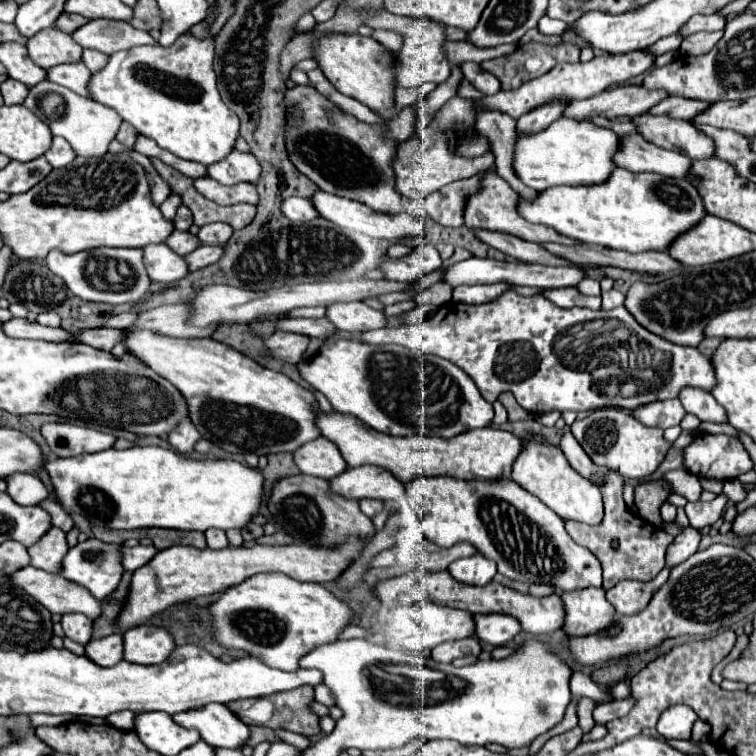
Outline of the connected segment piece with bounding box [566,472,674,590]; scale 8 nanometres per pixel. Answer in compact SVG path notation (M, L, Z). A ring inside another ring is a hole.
M610 472L606 484L602 486L604 496L604 520L600 526L588 526L568 520L566 530L574 538L574 542L588 548L602 564L604 570L604 590L610 590L614 584L626 578L648 582L652 580L662 568L664 568L664 554L668 544L674 540L674 536L666 534L662 528L646 522L644 518L638 518L638 514L632 514L630 508L624 504L622 498L622 476L616 472ZM618 540L620 546L612 548L610 542Z

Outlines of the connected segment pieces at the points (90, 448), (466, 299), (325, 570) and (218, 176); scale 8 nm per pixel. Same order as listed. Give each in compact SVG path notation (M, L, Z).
M50 422L42 426L42 436L54 456L68 458L84 452L100 452L114 444L112 434L104 434L70 422Z
M484 284L484 286L458 286L452 292L454 302L464 302L464 304L482 304L498 298L504 290L508 290L508 284Z
M350 540L346 548L338 548L338 552L326 552L326 548L310 548L308 544L292 544L292 546L240 546L240 548L224 548L224 550L198 550L190 546L172 546L160 550L148 564L138 568L132 574L132 582L128 588L126 604L118 614L116 626L126 632L138 624L148 622L156 614L162 614L174 604L194 600L198 596L210 596L214 592L222 592L222 588L230 588L240 584L246 576L264 572L280 572L294 580L302 582L332 582L346 570L346 564L358 556L362 550L362 540Z
M232 150L220 162L210 164L208 174L222 184L238 184L238 182L256 184L258 176L260 176L260 168L258 168L258 160L254 160L252 154Z

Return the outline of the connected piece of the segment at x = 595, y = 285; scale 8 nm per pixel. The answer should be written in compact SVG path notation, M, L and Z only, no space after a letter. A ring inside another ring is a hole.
M582 280L578 286L576 286L582 294L588 294L588 296L600 296L600 282L596 280Z

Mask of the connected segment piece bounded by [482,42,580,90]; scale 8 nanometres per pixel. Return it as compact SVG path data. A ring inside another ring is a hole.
M530 42L518 46L518 50L510 56L488 60L486 64L482 64L482 68L498 76L498 80L502 80L502 90L506 90L506 88L518 88L526 80L546 74L556 64L562 62L576 64L578 56L580 56L580 48L570 42L564 42L560 46L544 46L544 44Z

